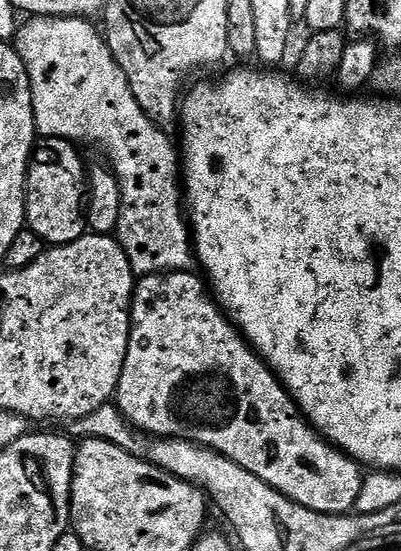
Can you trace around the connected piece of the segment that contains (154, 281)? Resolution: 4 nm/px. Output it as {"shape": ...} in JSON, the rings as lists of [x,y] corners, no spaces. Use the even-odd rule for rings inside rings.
{"shape":[[[166,271],[164,275],[143,275],[136,280],[133,288],[133,308],[129,311],[129,348],[123,365],[123,373],[119,377],[119,385],[115,396],[115,404],[125,416],[130,426],[138,431],[145,432],[152,437],[188,439],[201,447],[209,447],[217,451],[223,457],[230,459],[235,465],[242,466],[249,473],[266,482],[271,489],[278,490],[286,495],[291,501],[305,506],[309,510],[317,510],[323,514],[343,514],[352,512],[357,506],[359,489],[363,478],[361,464],[353,460],[350,455],[345,454],[332,443],[319,434],[302,416],[301,410],[297,408],[293,398],[286,391],[285,386],[277,380],[272,369],[257,356],[257,352],[249,346],[240,331],[233,326],[229,316],[217,306],[207,290],[200,274],[193,275],[188,271]]]}

